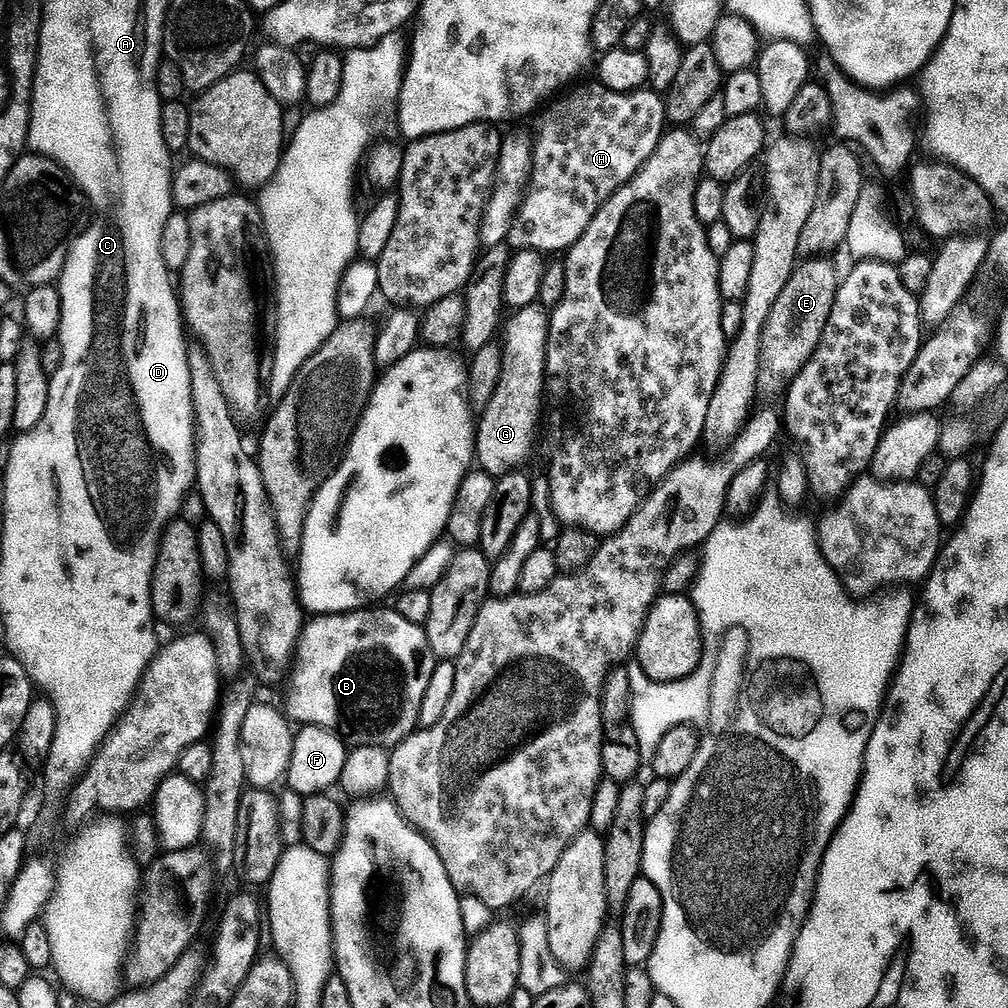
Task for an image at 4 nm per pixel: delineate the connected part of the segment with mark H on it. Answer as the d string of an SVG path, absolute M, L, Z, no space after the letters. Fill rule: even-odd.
M599 82L576 87L569 87L563 94L557 95L539 113L541 116L536 124L536 142L534 141L531 149L530 179L507 238L507 243L513 249L541 254L564 254L569 248L573 248L600 207L619 188L634 179L664 137L666 104L661 93L653 90L616 93L604 88Z

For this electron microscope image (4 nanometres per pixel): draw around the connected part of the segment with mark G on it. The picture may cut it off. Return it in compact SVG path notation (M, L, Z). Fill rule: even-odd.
M540 306L521 308L507 317L502 328L503 356L493 397L483 405L484 417L474 432L474 456L479 467L493 478L519 469L528 456L530 436L540 412L540 394L546 388L549 315Z

